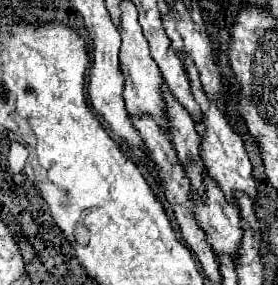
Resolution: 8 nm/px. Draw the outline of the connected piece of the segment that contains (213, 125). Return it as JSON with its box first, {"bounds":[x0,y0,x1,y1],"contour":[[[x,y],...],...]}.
{"bounds":[183,56,257,202],"contour":[[[185,56],[185,60],[183,60],[183,68],[185,68],[185,72],[187,72],[193,98],[197,100],[197,104],[199,104],[199,108],[201,108],[201,112],[203,112],[203,118],[201,118],[195,126],[197,126],[197,132],[199,132],[199,136],[201,136],[199,150],[201,150],[201,158],[203,158],[203,162],[205,162],[207,172],[211,174],[211,178],[217,180],[219,188],[223,190],[223,194],[225,194],[225,198],[227,198],[229,202],[233,202],[233,196],[231,196],[233,190],[247,192],[251,198],[255,198],[255,196],[257,196],[257,182],[255,182],[255,178],[253,178],[253,174],[251,174],[251,168],[253,168],[253,166],[251,166],[251,162],[249,162],[249,158],[247,158],[247,152],[245,152],[245,148],[243,148],[241,136],[231,130],[231,126],[229,126],[229,122],[227,122],[223,110],[221,110],[213,100],[207,98],[207,94],[205,94],[205,90],[203,90],[203,84],[201,84],[201,80],[199,80],[199,72],[197,72],[197,68],[195,68],[195,64],[193,64],[193,60],[191,60],[189,56]]]}

